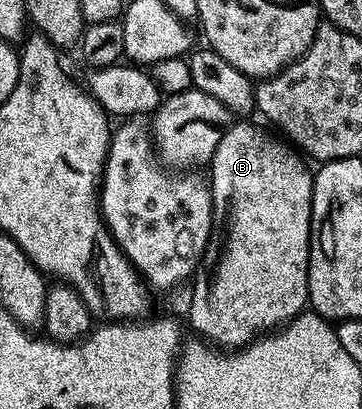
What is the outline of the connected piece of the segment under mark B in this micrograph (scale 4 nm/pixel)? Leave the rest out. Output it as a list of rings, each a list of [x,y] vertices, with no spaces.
[[[237,120],[230,125],[223,140],[219,140],[219,148],[215,148],[213,159],[207,164],[209,191],[213,201],[213,233],[209,240],[209,247],[205,249],[205,255],[201,257],[199,269],[191,279],[193,295],[189,298],[189,322],[197,333],[194,335],[200,336],[204,341],[218,348],[247,346],[257,338],[276,331],[302,313],[309,300],[309,237],[311,236],[311,208],[313,207],[313,174],[305,167],[306,159],[288,141],[282,140],[264,125],[256,126],[255,123],[249,121],[253,120]]]

